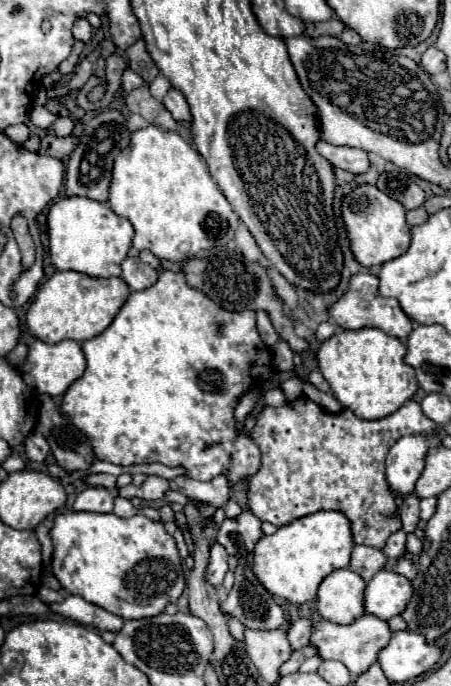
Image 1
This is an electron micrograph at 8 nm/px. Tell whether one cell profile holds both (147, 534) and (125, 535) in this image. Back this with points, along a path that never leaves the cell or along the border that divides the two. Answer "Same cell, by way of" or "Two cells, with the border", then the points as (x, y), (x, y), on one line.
Same cell, by way of (137, 532)

